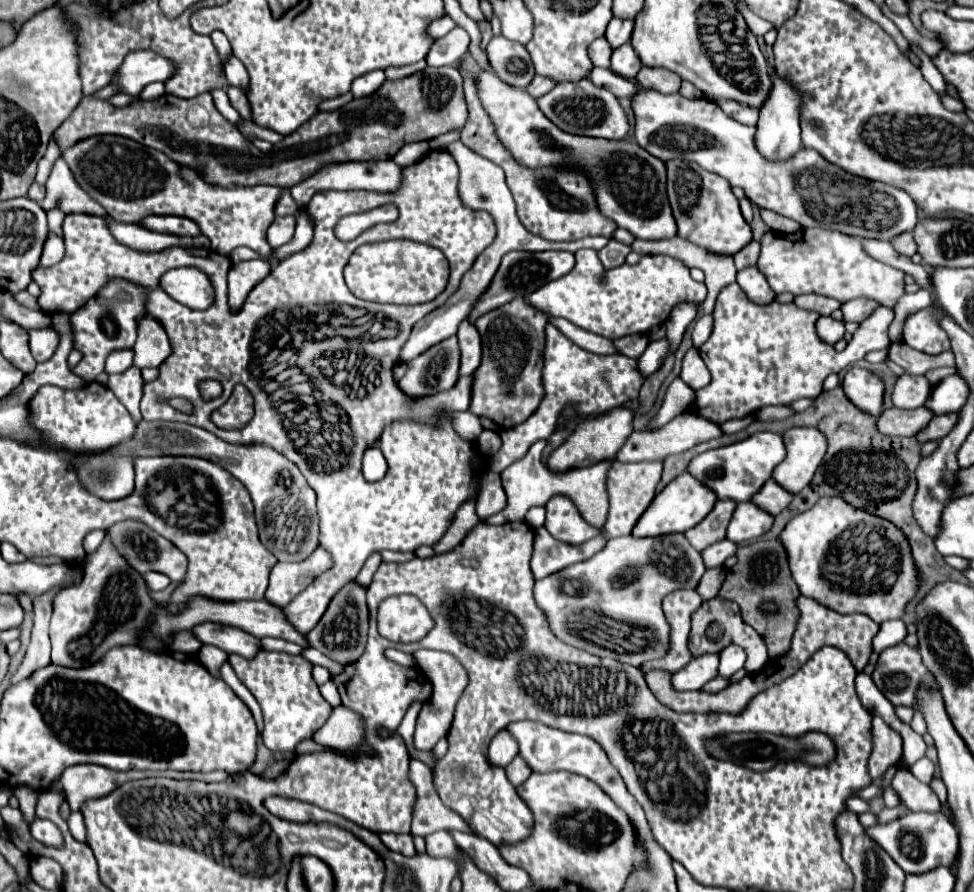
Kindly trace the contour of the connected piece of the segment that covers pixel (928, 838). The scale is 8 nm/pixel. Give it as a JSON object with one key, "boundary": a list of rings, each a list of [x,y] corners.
{"boundary":[[[908,812],[888,824],[866,828],[866,834],[884,848],[904,872],[922,874],[938,866],[950,866],[956,856],[956,828],[944,812]]]}

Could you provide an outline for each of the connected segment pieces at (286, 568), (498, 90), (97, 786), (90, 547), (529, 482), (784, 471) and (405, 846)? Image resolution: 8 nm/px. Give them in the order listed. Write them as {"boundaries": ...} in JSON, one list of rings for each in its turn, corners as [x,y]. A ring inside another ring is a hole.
{"boundaries":[[[[316,548],[302,562],[278,562],[270,572],[269,586],[264,598],[270,600],[270,604],[278,604],[282,608],[330,566],[330,554],[324,548]]],[[[490,70],[478,74],[478,98],[490,116],[502,146],[526,168],[574,168],[592,180],[602,216],[614,220],[640,240],[676,236],[676,222],[666,196],[666,166],[630,140],[602,140],[562,132],[540,112],[536,100],[522,88],[498,80]]],[[[78,764],[66,768],[60,776],[60,782],[64,786],[70,808],[78,810],[84,800],[110,794],[114,788],[118,788],[116,774],[116,770],[94,764]]],[[[94,530],[94,532],[90,532],[90,534],[84,538],[84,550],[86,550],[86,554],[94,552],[94,550],[100,546],[102,538],[104,538],[104,530]]],[[[538,440],[534,446],[530,446],[528,454],[508,466],[500,476],[502,476],[502,486],[506,492],[506,508],[494,516],[486,518],[486,522],[492,525],[502,525],[507,522],[525,521],[528,508],[532,506],[544,506],[554,494],[564,494],[568,496],[576,507],[581,516],[591,525],[597,527],[598,521],[606,521],[609,510],[609,497],[606,487],[608,472],[614,464],[614,458],[602,460],[598,464],[586,466],[586,468],[570,468],[564,472],[554,472],[540,464],[540,452],[544,450],[546,440]]],[[[790,428],[782,434],[786,444],[786,460],[774,468],[772,478],[798,494],[814,476],[818,464],[826,454],[826,440],[816,428]]],[[[380,832],[378,834],[380,840],[390,848],[396,850],[400,854],[416,854],[414,844],[412,844],[412,834],[388,834],[388,832]]]]}

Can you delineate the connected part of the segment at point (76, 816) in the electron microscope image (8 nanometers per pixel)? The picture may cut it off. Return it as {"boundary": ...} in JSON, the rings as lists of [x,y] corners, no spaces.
{"boundary":[[[72,811],[68,817],[67,824],[70,833],[76,840],[86,842],[86,828],[80,811]]]}

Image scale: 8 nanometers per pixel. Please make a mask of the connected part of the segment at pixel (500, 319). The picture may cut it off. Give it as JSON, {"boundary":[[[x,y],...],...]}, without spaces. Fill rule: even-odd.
{"boundary":[[[524,298],[496,308],[476,320],[482,336],[482,362],[472,374],[470,412],[488,416],[498,428],[508,430],[528,420],[544,396],[542,390],[542,354],[544,354],[546,314],[532,308]]]}

